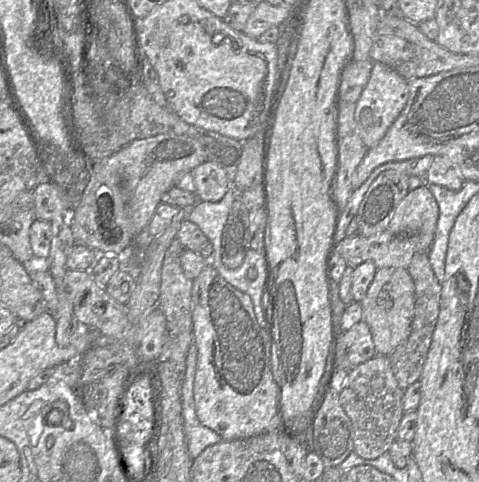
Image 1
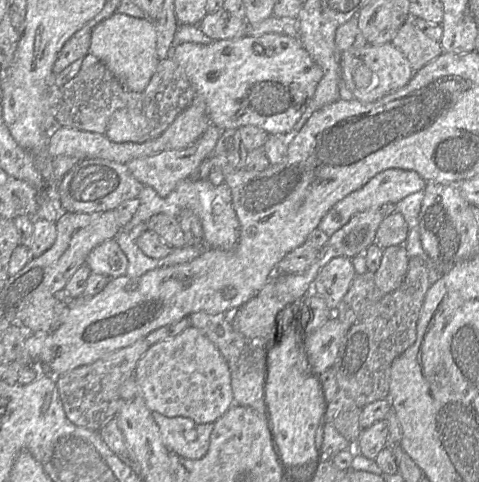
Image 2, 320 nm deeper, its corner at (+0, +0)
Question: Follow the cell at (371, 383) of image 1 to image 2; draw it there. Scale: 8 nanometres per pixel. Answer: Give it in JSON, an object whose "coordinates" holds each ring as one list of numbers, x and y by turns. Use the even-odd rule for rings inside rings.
{"coordinates":[[342,389,328,402,326,422,331,423,350,444,356,444,362,431,359,417,362,408]]}

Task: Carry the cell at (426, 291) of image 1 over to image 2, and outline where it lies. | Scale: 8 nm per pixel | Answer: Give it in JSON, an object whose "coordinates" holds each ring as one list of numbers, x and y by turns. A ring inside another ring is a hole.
{"coordinates":[[418,257,409,259,403,282,389,293,377,287,374,272,356,273,335,310,335,317,342,324,342,339,333,368,339,389,344,390,360,408,388,398,391,364,415,342,419,314,430,286,428,269]]}

